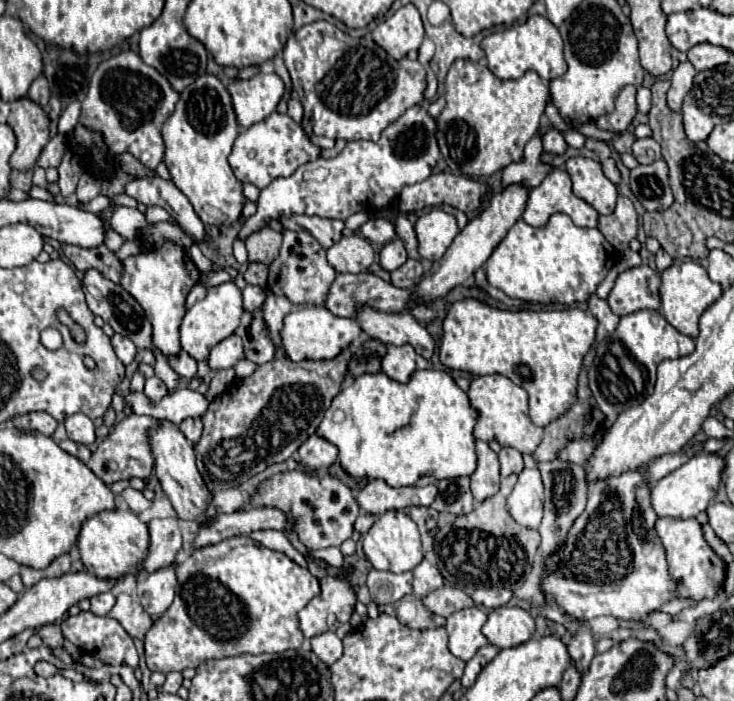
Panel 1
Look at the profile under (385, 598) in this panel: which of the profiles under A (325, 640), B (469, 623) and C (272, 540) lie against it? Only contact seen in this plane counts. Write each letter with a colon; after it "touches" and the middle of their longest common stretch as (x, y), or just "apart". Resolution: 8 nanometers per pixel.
A: apart
B: apart
C: apart

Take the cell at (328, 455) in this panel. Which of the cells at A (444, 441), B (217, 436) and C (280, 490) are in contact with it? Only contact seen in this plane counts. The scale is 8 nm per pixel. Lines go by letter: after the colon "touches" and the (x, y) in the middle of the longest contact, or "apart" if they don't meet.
A: touches (329, 442)
B: touches (305, 440)
C: touches (314, 470)

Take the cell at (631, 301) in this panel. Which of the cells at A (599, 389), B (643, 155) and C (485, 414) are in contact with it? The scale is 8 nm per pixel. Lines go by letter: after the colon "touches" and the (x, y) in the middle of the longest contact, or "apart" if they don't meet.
A: touches (639, 310)
B: apart
C: apart

